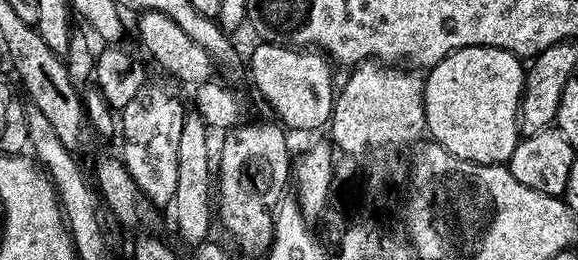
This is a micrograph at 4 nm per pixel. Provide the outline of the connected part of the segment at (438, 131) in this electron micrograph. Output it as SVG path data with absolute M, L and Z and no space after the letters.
M463 47L450 53L424 79L427 134L454 157L475 163L507 164L520 142L520 98L526 67L497 47Z

